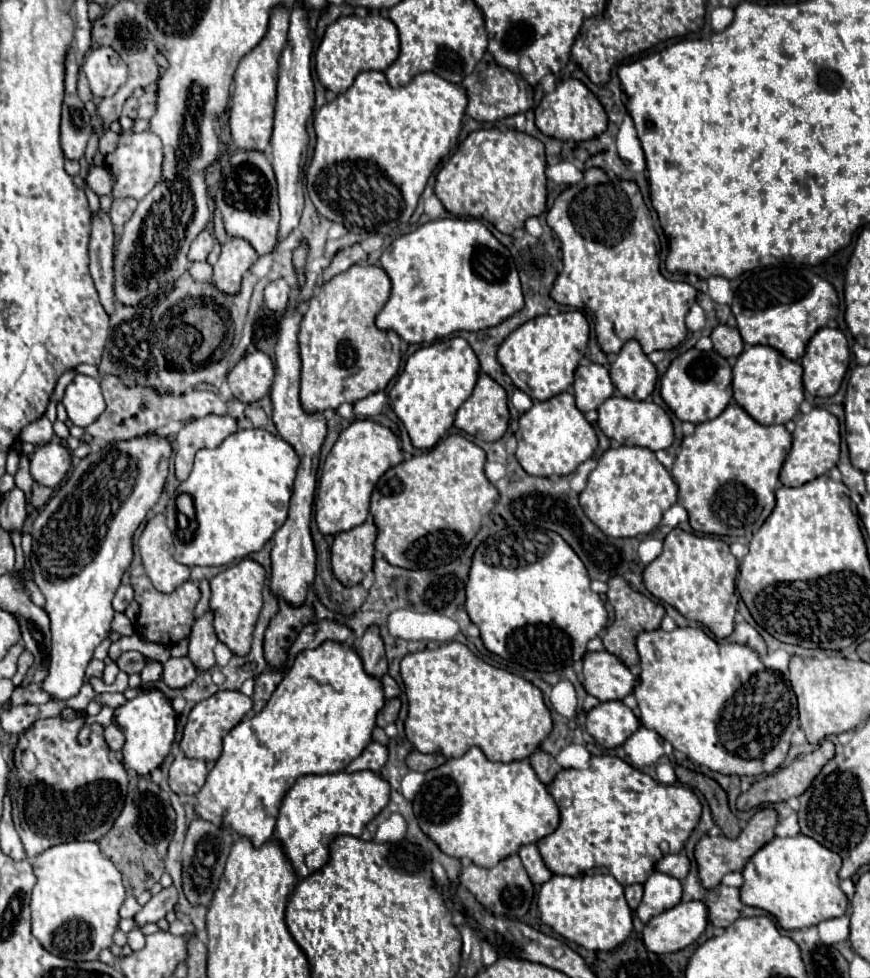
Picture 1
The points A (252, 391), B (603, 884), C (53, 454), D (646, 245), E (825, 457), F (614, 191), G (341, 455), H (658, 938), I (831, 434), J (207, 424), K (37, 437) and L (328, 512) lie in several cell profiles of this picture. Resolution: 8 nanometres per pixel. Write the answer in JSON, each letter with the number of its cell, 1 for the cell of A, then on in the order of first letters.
{"A":1,"B":2,"C":3,"D":4,"E":5,"F":4,"G":6,"H":7,"I":5,"J":8,"K":9,"L":6}

